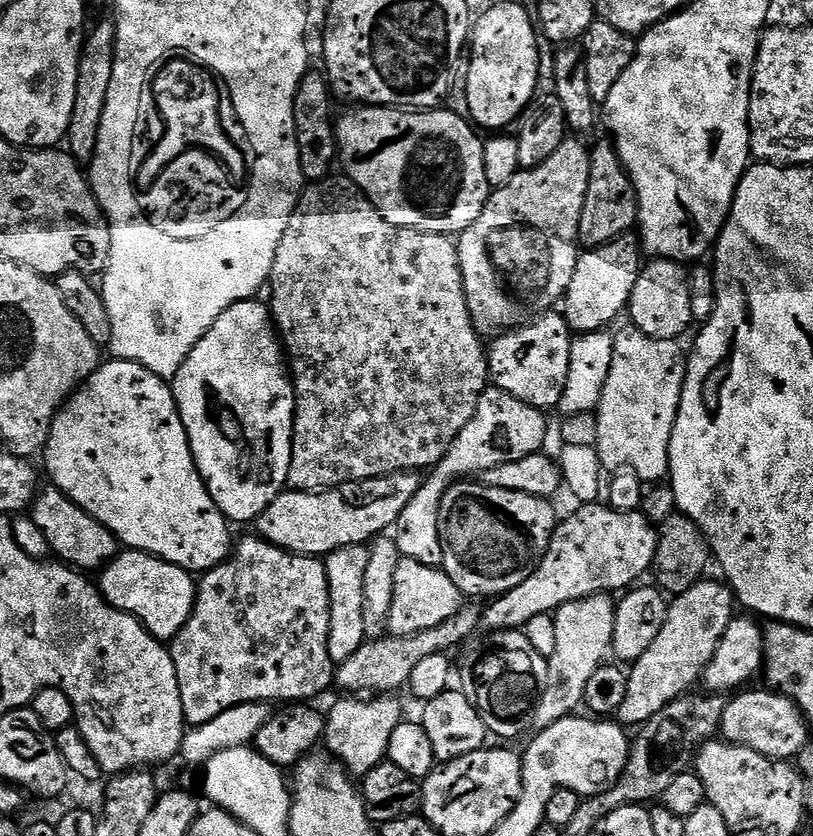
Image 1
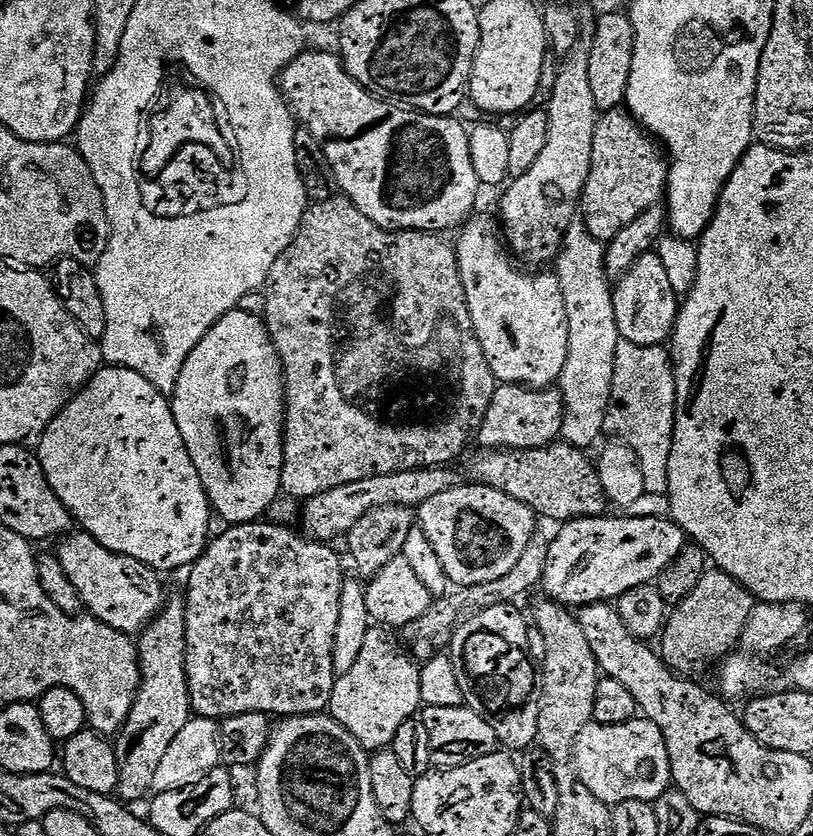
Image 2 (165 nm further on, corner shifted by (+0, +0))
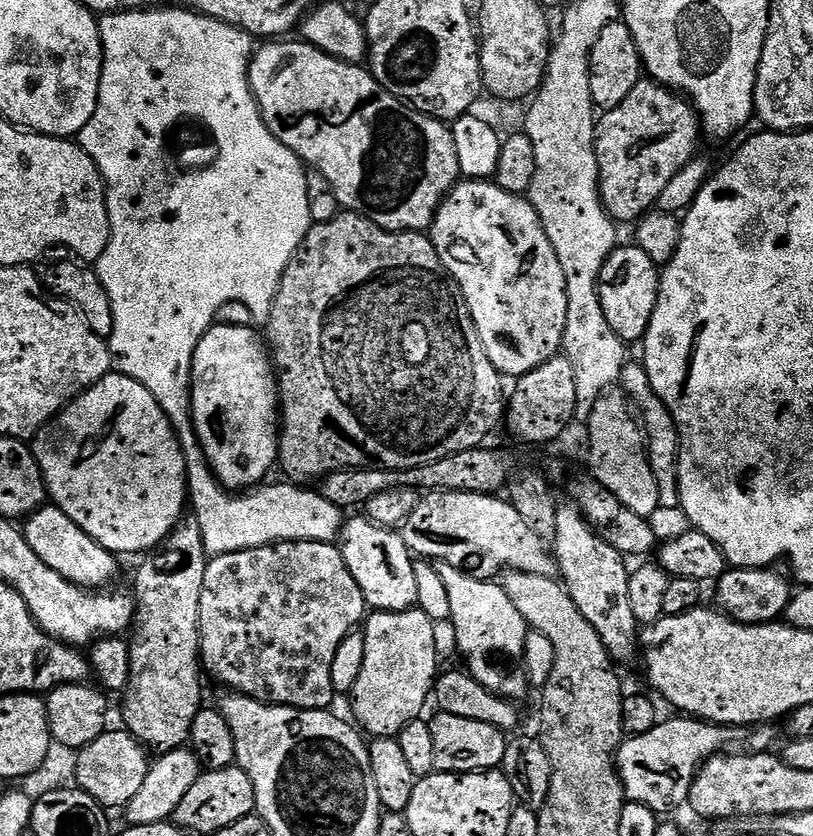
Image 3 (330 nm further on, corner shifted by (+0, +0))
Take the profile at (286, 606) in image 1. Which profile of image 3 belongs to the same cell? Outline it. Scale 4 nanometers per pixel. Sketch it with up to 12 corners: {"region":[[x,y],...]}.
{"region":[[335,543],[209,559],[200,659],[306,712],[365,616]]}

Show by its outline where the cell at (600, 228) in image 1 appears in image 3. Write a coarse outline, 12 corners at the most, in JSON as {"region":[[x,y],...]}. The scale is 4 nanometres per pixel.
{"region":[[641,78],[596,125],[600,200],[639,221],[697,155],[700,118]]}

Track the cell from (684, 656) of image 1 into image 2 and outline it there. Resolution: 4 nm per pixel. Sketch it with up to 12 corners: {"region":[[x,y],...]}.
{"region":[[721,568],[675,605],[658,644],[691,673],[740,644],[756,597]]}

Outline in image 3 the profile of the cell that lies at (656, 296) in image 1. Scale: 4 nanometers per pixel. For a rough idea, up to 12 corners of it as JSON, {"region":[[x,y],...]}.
{"region":[[618,246],[600,275],[602,314],[620,340],[643,341],[661,269]]}

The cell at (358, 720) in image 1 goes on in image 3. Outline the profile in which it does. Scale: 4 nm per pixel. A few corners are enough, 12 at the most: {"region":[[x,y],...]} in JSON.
{"region":[[418,606],[373,611],[350,693],[369,737],[425,715],[436,628]]}

